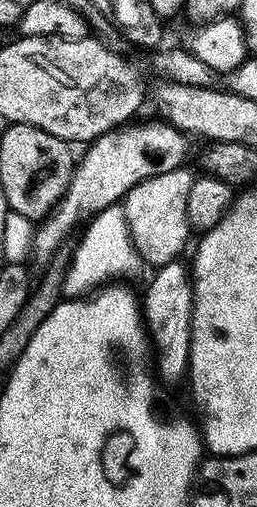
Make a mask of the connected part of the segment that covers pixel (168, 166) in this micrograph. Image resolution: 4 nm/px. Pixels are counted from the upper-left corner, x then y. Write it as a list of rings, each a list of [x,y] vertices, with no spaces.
[[[158,120],[149,121],[145,125],[128,123],[118,129],[110,129],[86,146],[87,154],[78,158],[65,195],[56,203],[54,209],[34,226],[30,249],[32,258],[36,257],[40,263],[50,261],[53,254],[64,244],[63,240],[70,235],[71,228],[79,220],[84,220],[83,212],[86,209],[91,215],[100,213],[102,209],[122,202],[135,184],[150,177],[173,172],[184,164],[182,161],[187,157],[188,135],[175,129],[166,120]]]

